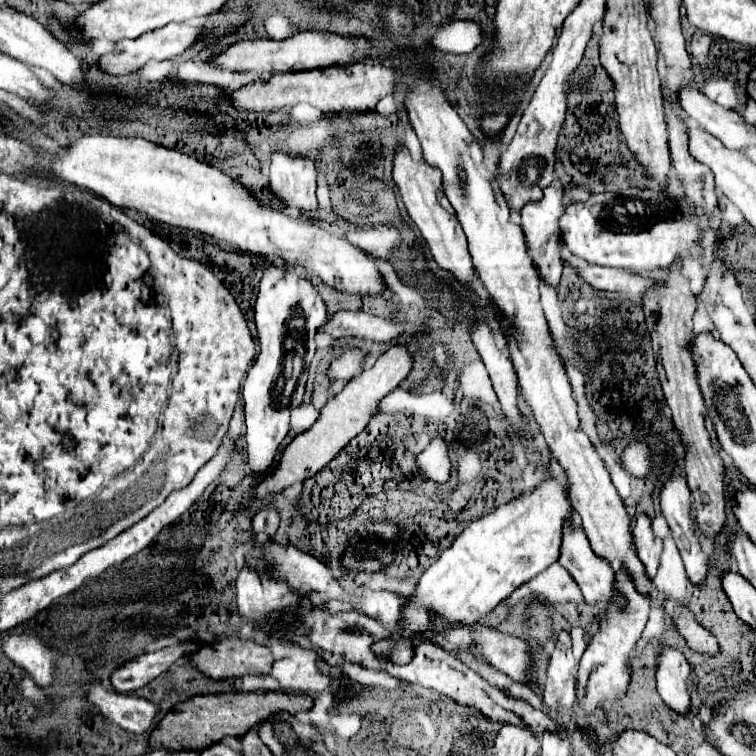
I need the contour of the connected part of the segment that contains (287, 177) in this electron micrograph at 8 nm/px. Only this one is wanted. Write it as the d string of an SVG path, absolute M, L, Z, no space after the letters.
M284 151L272 153L270 187L290 211L312 211L316 201L316 167L310 157Z

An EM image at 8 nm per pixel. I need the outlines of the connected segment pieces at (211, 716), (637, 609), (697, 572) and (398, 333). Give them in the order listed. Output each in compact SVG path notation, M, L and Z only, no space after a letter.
M260 691L260 693L214 693L214 695L198 695L192 697L174 711L170 711L158 729L150 735L150 747L166 747L166 749L204 749L226 735L230 737L242 737L250 729L258 727L266 719L278 713L304 713L310 711L314 705L314 699L310 695L288 695L282 691Z
M616 571L618 579L618 591L626 595L628 603L624 611L618 611L616 607L610 607L606 613L606 619L600 627L600 631L594 635L594 639L588 643L582 659L580 659L580 671L578 671L578 693L576 701L584 713L592 713L594 709L608 709L612 701L622 699L626 695L628 683L630 683L630 667L628 667L628 655L636 647L636 641L640 639L646 621L648 621L648 611L650 603L634 591L634 583L626 579L626 571Z
M674 469L674 475L664 483L662 487L662 493L660 493L660 507L662 507L662 513L668 521L668 527L672 531L672 539L682 555L682 561L684 561L684 567L686 567L686 573L688 573L688 579L694 583L694 585L702 585L706 575L708 575L708 555L702 551L700 547L700 541L696 537L696 531L694 531L694 517L692 517L692 501L690 501L690 489L686 485L686 479L680 475L678 469Z
M340 311L336 313L326 325L322 327L322 333L328 333L332 337L362 337L378 343L390 343L404 335L402 325L374 317L362 311Z

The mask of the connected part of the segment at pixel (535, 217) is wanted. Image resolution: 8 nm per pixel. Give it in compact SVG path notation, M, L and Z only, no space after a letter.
M554 179L548 187L542 189L542 199L540 201L530 201L526 203L526 207L522 207L522 229L526 235L526 243L528 243L528 253L536 263L538 273L550 281L554 287L558 287L560 275L562 275L562 257L560 257L560 249L562 239L560 239L560 217L564 215L564 201L562 201L562 193L564 193L564 185L560 179Z

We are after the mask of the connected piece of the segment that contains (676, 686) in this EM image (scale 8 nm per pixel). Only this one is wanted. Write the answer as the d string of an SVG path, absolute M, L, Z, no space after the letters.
M664 649L660 655L660 665L656 671L658 681L658 693L664 699L664 703L676 711L678 715L690 713L690 665L684 659L684 655L676 649Z

